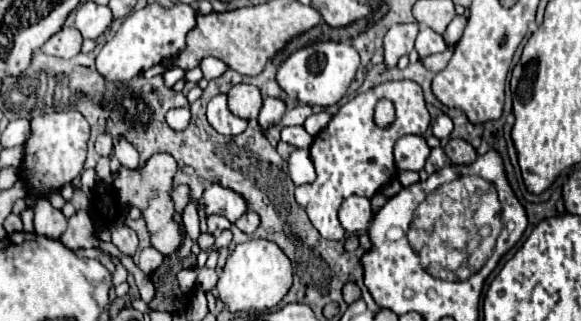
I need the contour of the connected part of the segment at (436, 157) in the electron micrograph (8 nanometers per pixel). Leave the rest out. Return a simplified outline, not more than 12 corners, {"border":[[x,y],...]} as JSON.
{"border":[[442,147],[432,149],[424,171],[432,175],[442,169],[448,159]]}

